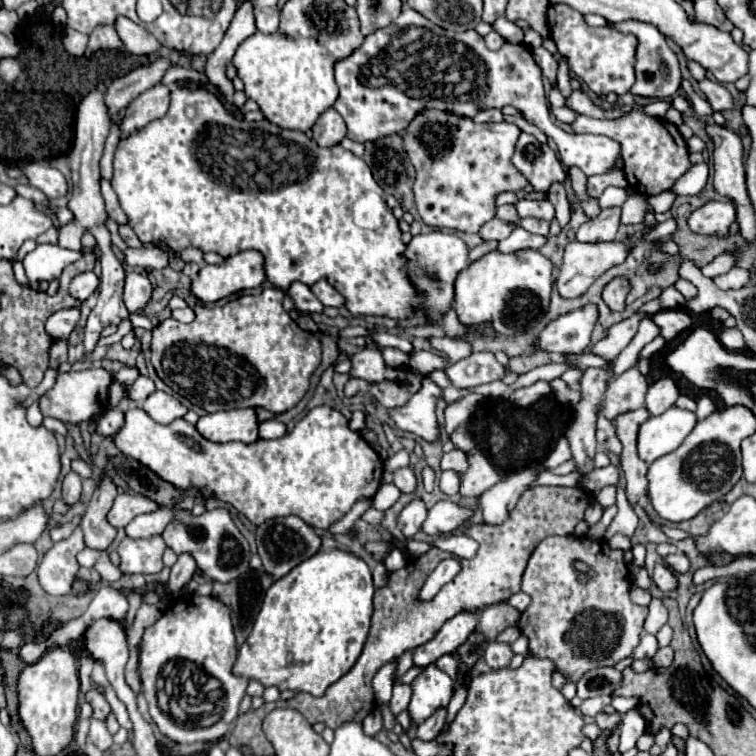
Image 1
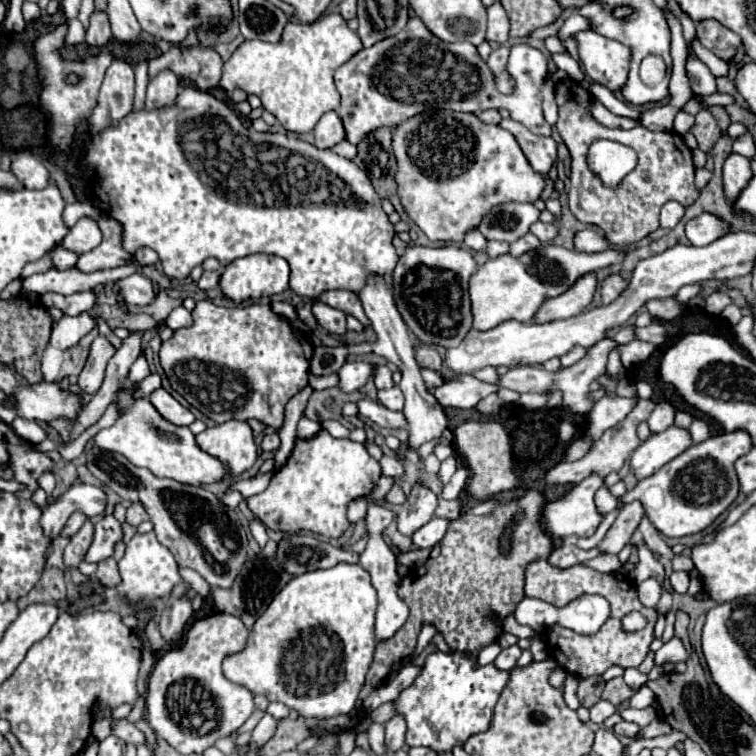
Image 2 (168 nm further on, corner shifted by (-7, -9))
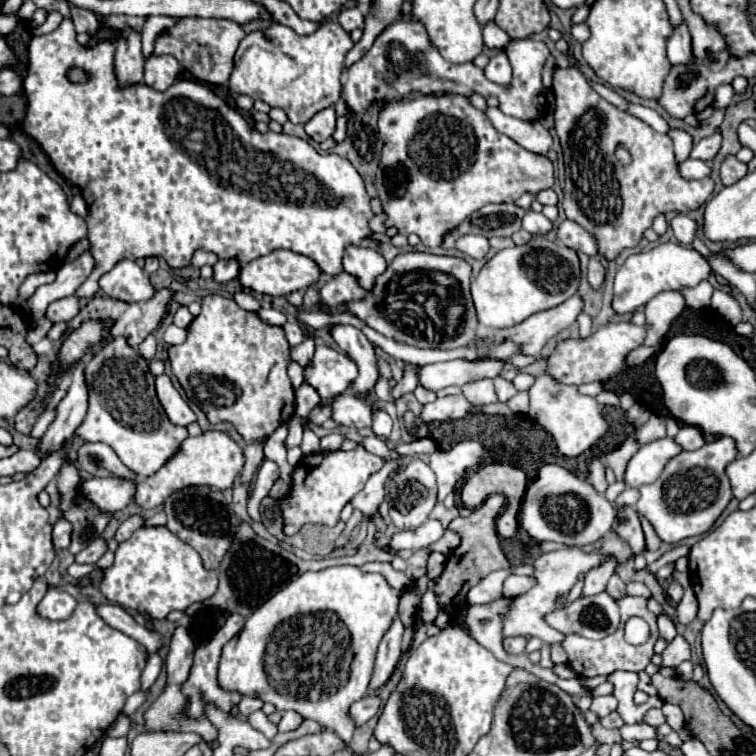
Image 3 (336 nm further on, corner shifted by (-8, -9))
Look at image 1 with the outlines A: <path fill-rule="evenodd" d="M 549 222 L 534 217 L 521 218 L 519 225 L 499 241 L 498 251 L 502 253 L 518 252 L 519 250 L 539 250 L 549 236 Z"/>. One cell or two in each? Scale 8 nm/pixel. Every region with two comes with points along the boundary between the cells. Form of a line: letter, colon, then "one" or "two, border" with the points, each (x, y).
A: two, border (519, 226), (531, 233), (541, 234), (546, 237)

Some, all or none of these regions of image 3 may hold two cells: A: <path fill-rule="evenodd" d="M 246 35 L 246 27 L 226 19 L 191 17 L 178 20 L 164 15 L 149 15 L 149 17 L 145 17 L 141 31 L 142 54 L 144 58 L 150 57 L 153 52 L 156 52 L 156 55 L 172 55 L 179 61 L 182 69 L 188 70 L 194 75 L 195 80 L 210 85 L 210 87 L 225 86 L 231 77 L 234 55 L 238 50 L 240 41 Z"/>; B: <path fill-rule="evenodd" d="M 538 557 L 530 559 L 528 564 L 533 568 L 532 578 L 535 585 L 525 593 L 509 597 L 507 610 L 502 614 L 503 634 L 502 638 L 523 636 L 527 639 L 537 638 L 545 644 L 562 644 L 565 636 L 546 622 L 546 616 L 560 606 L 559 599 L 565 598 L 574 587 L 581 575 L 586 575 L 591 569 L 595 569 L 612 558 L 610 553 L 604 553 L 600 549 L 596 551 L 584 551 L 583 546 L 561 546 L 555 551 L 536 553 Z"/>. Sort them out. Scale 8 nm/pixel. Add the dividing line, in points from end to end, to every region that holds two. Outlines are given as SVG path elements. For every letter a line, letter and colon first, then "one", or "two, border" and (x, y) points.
A: two, border (179, 20), (165, 27), (157, 35), (153, 47), (154, 51)
B: one

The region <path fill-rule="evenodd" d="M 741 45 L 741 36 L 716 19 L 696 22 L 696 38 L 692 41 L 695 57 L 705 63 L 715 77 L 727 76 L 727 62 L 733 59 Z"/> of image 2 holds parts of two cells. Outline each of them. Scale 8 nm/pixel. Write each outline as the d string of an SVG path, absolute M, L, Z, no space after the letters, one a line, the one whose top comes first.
M716 19L696 22L696 38L705 49L712 51L723 61L731 61L742 45L741 36L721 25Z
M697 38L692 41L693 50L695 50L696 58L698 58L702 63L705 63L709 70L715 77L727 76L728 74L728 61L723 61L719 57L715 56L712 51L708 51L701 45L701 42Z

